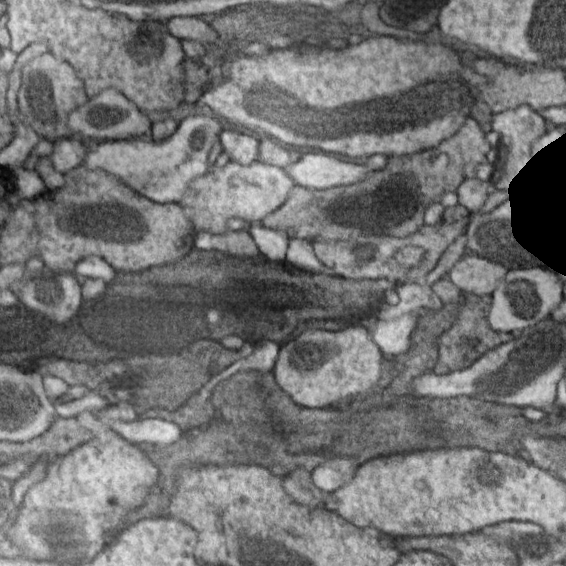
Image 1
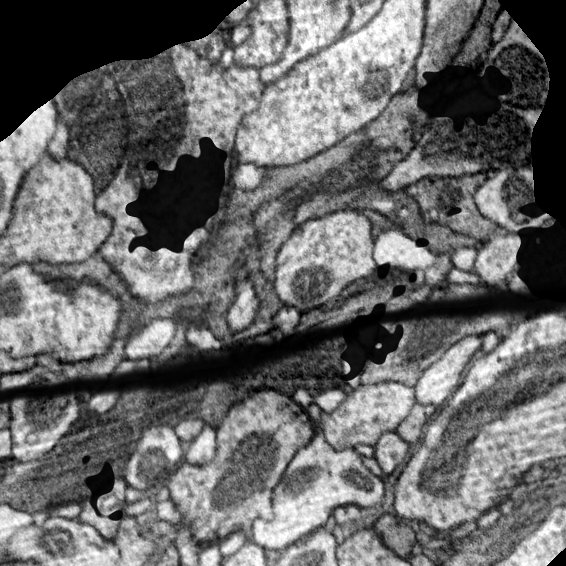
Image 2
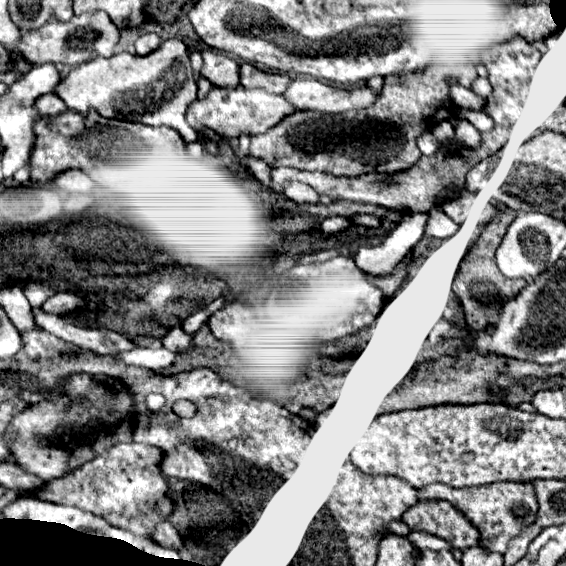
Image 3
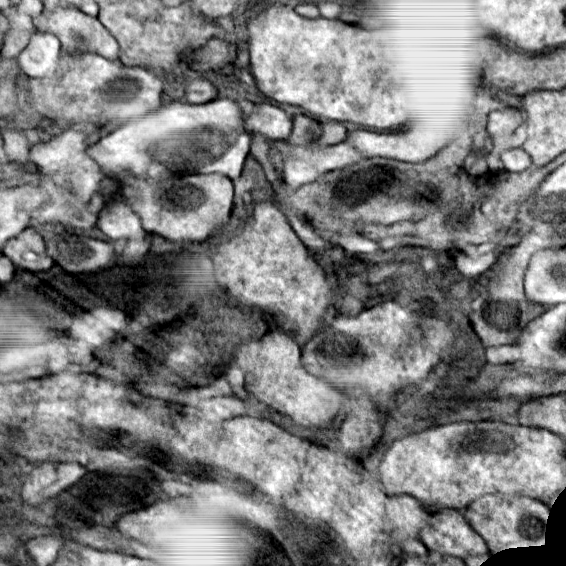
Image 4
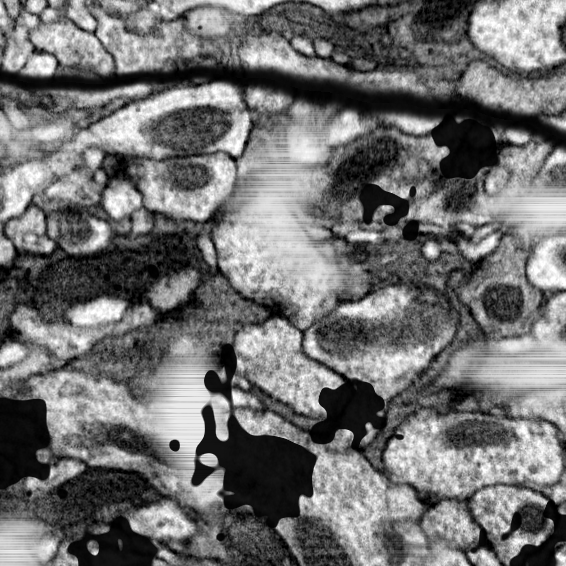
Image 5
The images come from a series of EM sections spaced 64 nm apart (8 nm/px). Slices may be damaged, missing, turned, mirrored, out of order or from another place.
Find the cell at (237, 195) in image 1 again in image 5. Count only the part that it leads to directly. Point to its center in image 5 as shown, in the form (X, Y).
(353, 122)

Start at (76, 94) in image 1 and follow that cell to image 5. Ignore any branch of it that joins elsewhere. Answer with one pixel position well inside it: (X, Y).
(75, 48)

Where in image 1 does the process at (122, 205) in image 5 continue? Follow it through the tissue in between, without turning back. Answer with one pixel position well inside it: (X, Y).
(94, 267)

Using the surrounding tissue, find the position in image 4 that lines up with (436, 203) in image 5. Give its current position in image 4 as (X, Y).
(434, 220)

